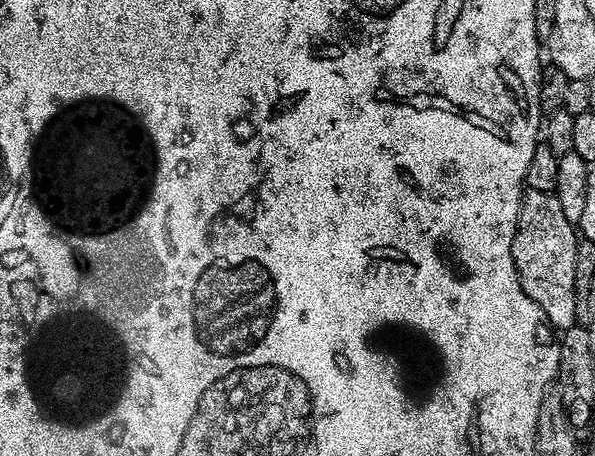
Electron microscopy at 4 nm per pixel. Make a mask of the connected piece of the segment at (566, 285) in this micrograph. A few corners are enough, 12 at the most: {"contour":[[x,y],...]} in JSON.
{"contour":[[528,188],[512,243],[522,290],[553,329],[577,327],[578,232]]}

